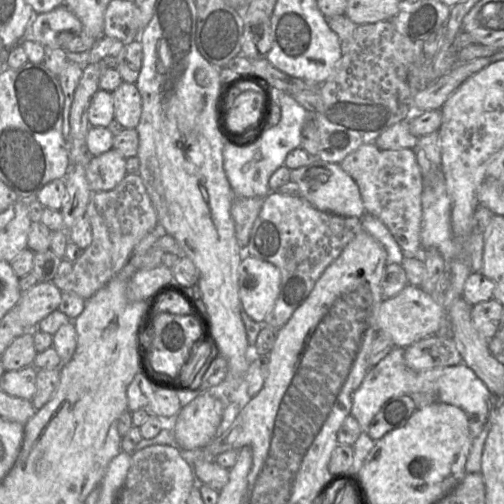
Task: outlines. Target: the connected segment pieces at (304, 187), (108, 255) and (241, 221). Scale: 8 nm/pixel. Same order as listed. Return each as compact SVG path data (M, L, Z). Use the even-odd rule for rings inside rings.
M314 160L308 165L292 169L291 180L299 185L299 196L318 210L344 217L362 218L366 214L357 183L337 163Z
M139 173L127 174L113 190L93 193L85 215L92 227L92 242L73 263L71 273L55 277L52 283L61 292L74 292L87 300L122 271L135 246L159 221Z
M235 197L231 206L231 215L235 224L237 240L242 249L249 242L250 232L257 219L264 199Z

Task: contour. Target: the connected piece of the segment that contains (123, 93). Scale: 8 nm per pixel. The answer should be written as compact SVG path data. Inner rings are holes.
M123 82L113 93L115 119L124 128L138 126L142 114L142 96L135 83Z

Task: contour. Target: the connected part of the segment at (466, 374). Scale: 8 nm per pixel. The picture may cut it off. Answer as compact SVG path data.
M394 347L378 364L370 367L361 385L352 396L351 415L357 419L362 431L366 430L386 401L394 396L406 394L434 394L436 401L455 405L466 412L471 434L471 447L465 470L466 473L480 473L484 444L499 399L489 391L474 371L463 362L453 366L415 371L405 362L405 348Z

